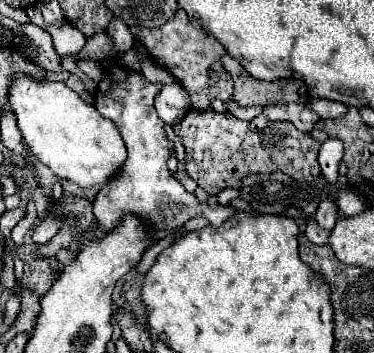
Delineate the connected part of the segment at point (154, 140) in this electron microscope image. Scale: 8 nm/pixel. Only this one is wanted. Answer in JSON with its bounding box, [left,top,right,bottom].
[93,67,235,231]

